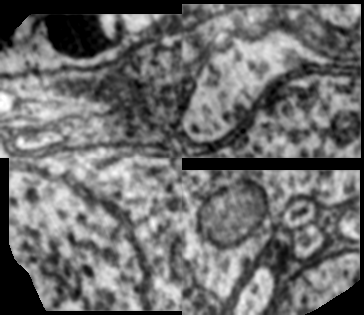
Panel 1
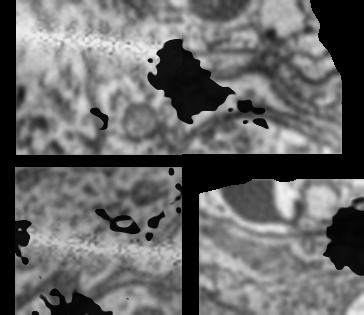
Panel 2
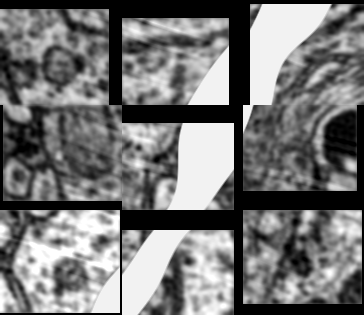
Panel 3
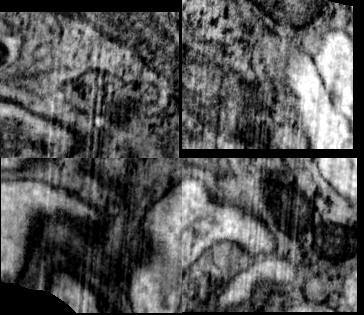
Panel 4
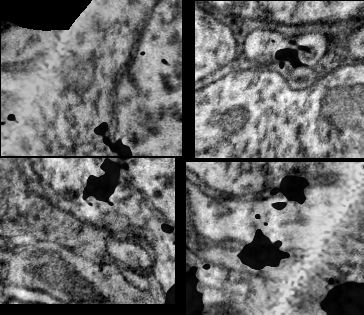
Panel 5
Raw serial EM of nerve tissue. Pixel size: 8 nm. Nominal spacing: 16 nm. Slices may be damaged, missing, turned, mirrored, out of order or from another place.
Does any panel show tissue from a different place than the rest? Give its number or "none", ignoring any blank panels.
4

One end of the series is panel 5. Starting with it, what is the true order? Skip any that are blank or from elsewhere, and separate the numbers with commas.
5, 2, 1, 3

